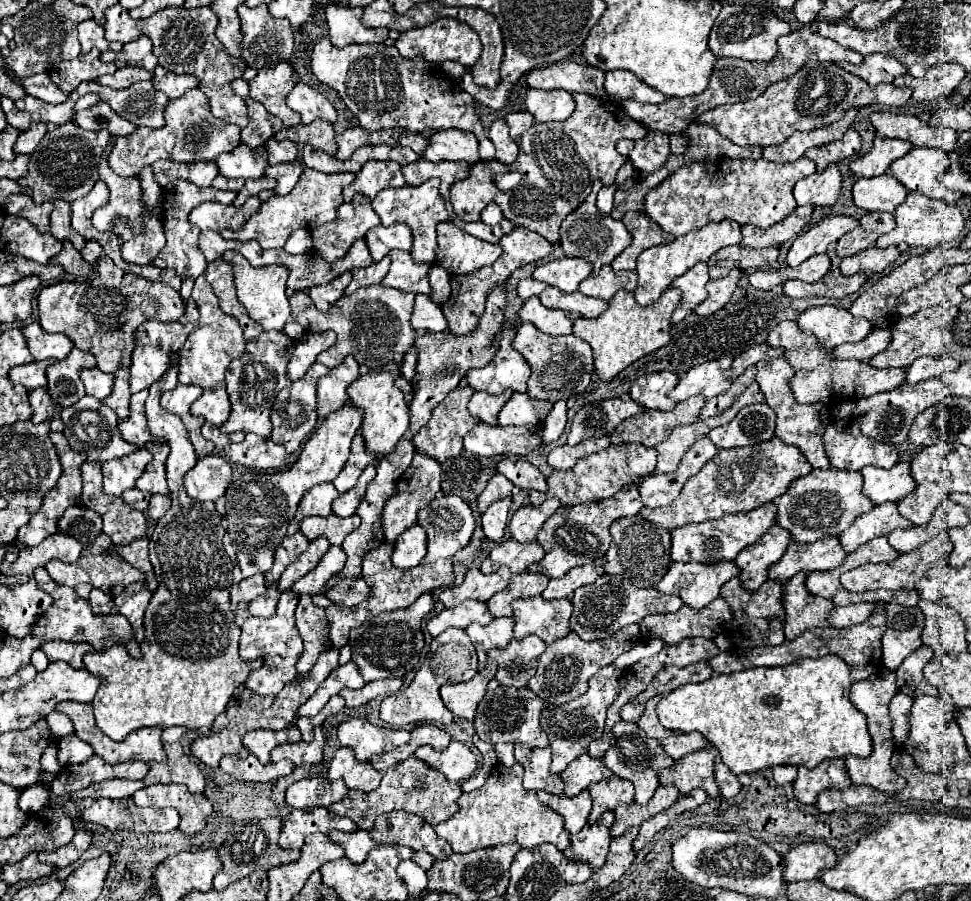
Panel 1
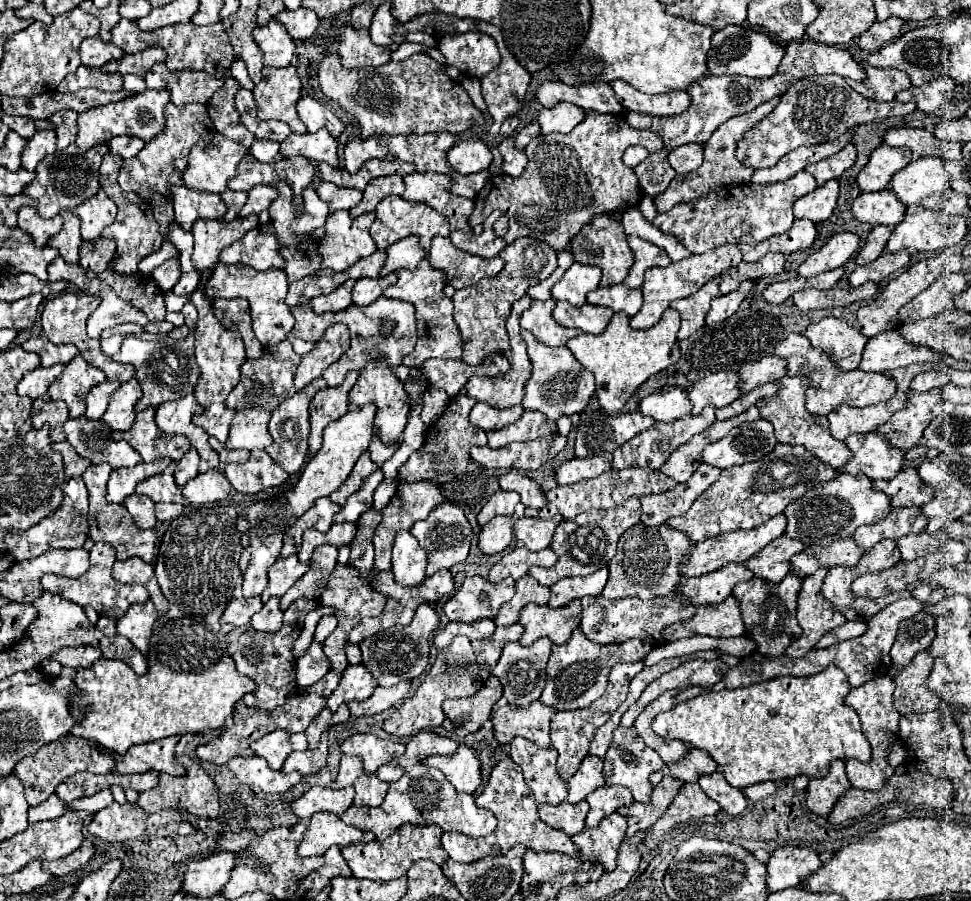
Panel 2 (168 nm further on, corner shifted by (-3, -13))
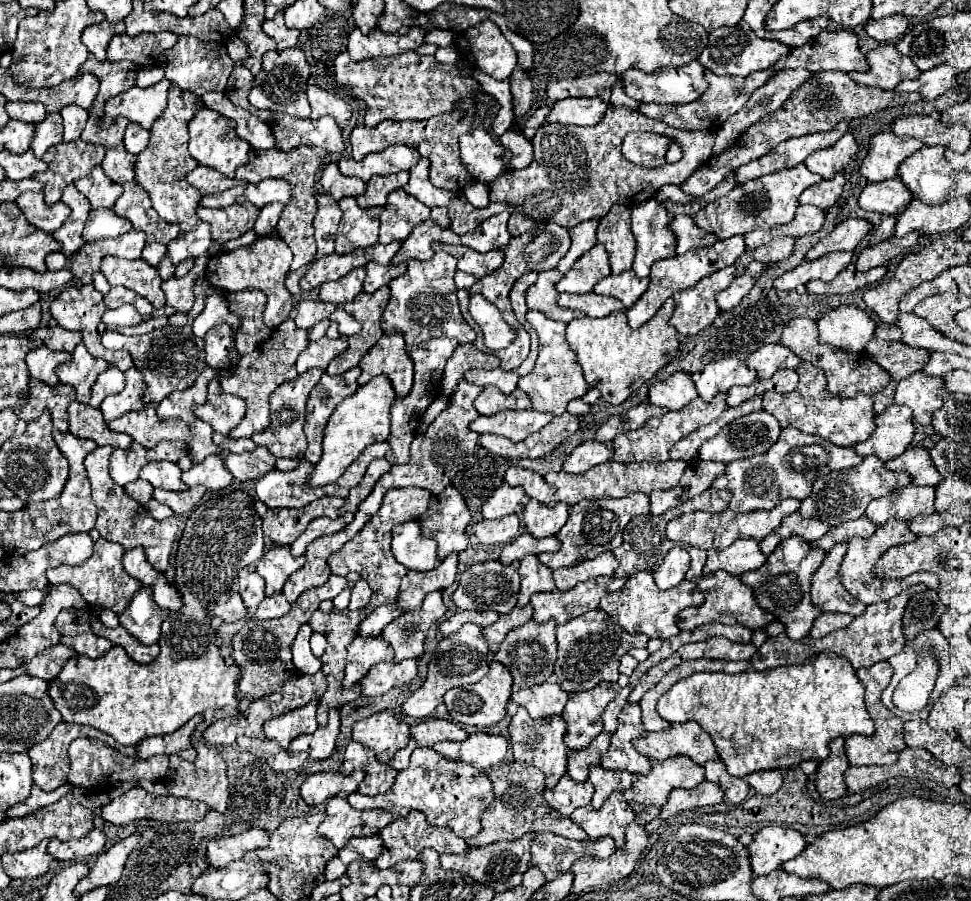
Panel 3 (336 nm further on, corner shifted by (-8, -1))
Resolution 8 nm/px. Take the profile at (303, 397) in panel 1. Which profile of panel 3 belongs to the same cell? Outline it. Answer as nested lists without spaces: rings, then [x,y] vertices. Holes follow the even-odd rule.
[[[310,369],[302,375],[298,375],[298,379],[294,381],[288,381],[288,383],[282,383],[274,395],[270,395],[270,417],[272,417],[272,423],[266,431],[258,433],[252,437],[254,443],[258,445],[266,445],[268,451],[276,457],[276,459],[302,459],[304,457],[304,451],[306,451],[306,437],[304,437],[304,419],[306,419],[306,401],[308,401],[308,395],[312,391],[312,387],[320,381],[322,377],[322,369]]]

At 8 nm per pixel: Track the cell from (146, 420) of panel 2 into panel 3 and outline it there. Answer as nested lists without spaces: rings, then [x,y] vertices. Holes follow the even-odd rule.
[[[156,403],[146,405],[140,411],[130,411],[114,421],[110,421],[112,431],[128,433],[134,441],[142,443],[146,449],[156,447],[160,441],[192,441],[190,427],[180,419],[160,419],[156,415]]]

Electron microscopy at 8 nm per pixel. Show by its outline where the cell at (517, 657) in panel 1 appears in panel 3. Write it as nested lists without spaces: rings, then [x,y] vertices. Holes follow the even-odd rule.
[[[530,621],[522,627],[516,627],[512,629],[506,639],[502,641],[498,653],[494,655],[496,661],[500,661],[510,673],[512,673],[512,679],[514,679],[514,685],[512,689],[518,691],[518,689],[526,689],[526,687],[534,687],[534,685],[540,685],[540,683],[546,683],[554,671],[554,659],[556,659],[556,637],[554,637],[554,631],[556,631],[556,623],[554,621],[546,621],[542,625]]]

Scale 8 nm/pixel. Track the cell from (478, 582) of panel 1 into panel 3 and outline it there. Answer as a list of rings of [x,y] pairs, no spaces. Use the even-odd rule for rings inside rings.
[[[484,561],[484,563],[476,563],[470,569],[466,569],[460,575],[460,585],[452,595],[452,601],[458,609],[462,611],[498,611],[498,613],[506,613],[516,605],[518,599],[518,591],[520,591],[520,575],[518,575],[518,563],[512,565],[502,565],[498,561]]]

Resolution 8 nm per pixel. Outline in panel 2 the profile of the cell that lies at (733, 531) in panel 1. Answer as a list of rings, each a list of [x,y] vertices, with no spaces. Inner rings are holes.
[[[777,515],[773,519],[769,519],[767,523],[749,529],[749,531],[737,531],[737,533],[723,533],[711,539],[705,539],[701,543],[697,543],[691,551],[691,557],[687,561],[687,565],[683,567],[683,575],[685,577],[693,577],[693,575],[705,575],[711,571],[717,571],[719,567],[727,565],[727,563],[743,563],[749,557],[753,557],[755,553],[759,553],[767,543],[771,543],[773,539],[781,537],[785,533],[785,515]]]

